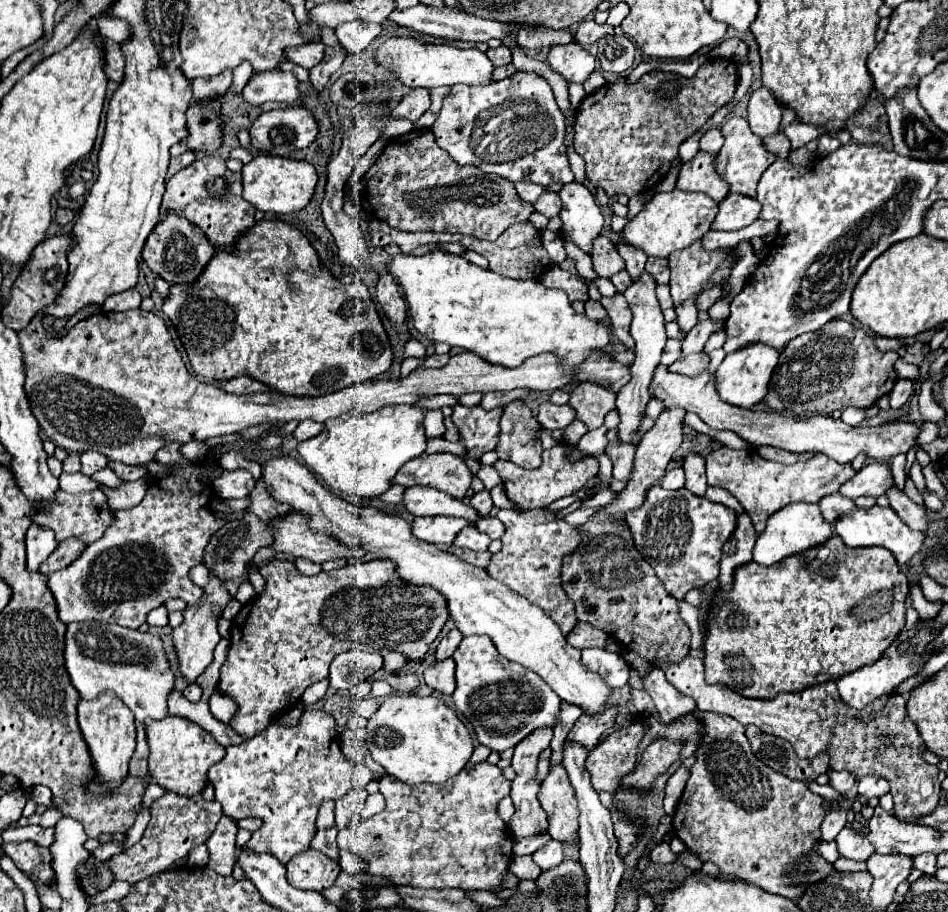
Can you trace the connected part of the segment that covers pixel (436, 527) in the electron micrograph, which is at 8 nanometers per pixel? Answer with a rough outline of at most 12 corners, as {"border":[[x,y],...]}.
{"border":[[419,516],[413,534],[435,546],[451,546],[467,526],[463,518]]}

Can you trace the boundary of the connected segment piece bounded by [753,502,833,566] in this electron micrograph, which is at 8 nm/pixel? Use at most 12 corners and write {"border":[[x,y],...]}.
{"border":[[817,504],[773,514],[753,548],[757,564],[775,564],[831,538]]}

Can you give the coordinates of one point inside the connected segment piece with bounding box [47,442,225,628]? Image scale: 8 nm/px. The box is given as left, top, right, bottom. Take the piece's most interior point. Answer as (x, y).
(143, 560)

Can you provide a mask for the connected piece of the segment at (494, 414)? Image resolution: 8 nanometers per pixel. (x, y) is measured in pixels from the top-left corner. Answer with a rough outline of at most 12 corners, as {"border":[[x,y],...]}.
{"border":[[453,406],[467,456],[479,460],[499,442],[503,408]]}

